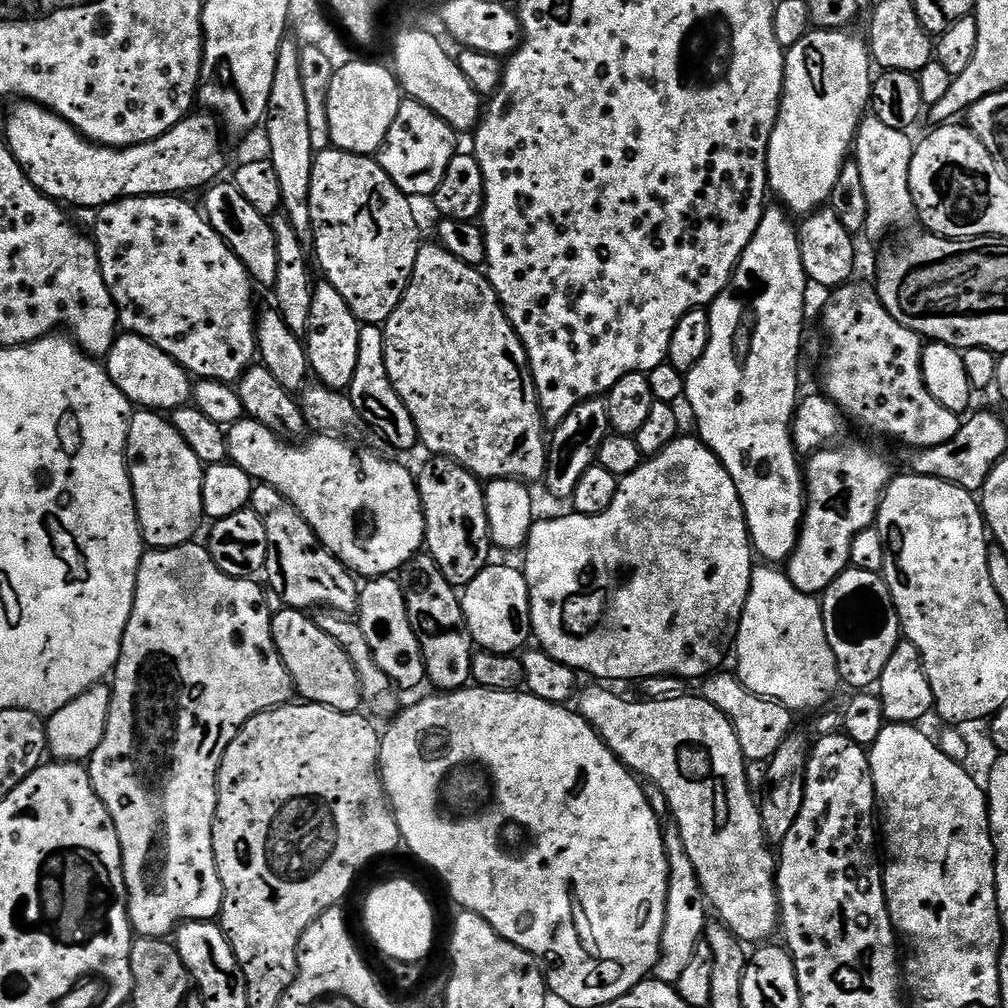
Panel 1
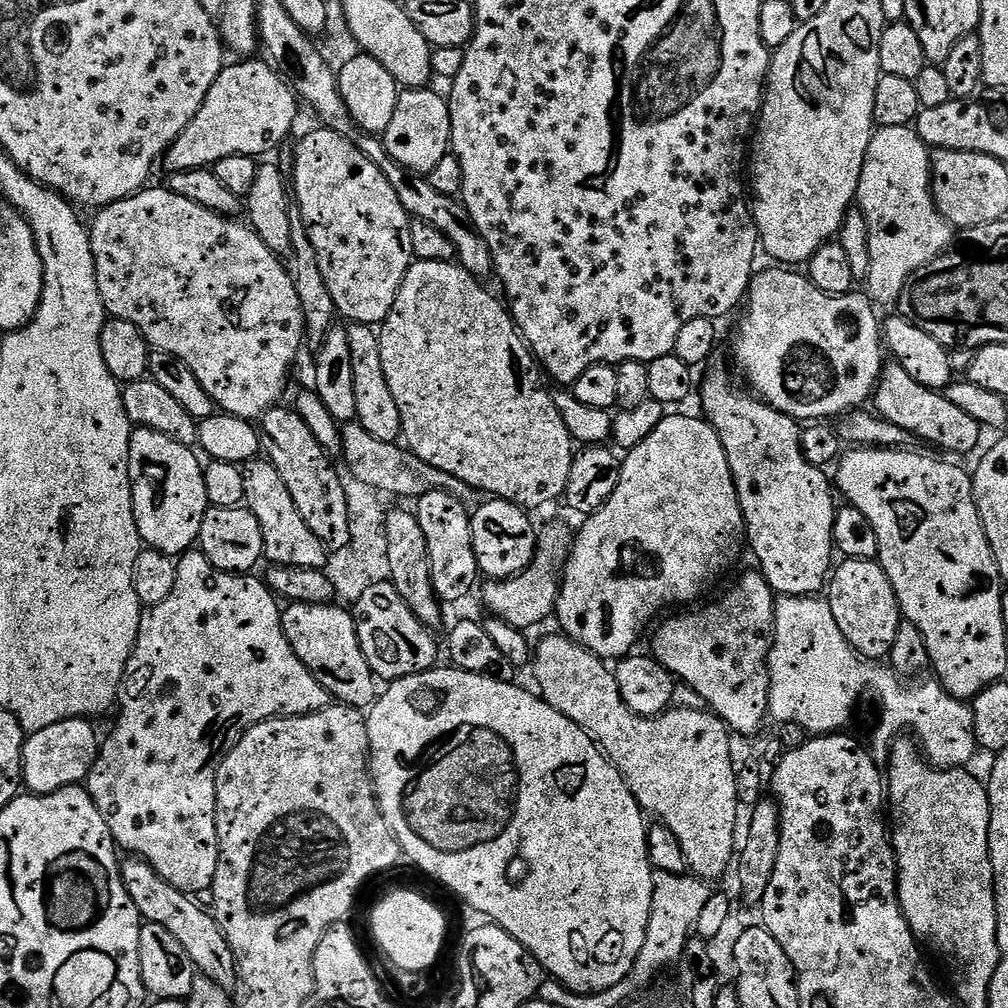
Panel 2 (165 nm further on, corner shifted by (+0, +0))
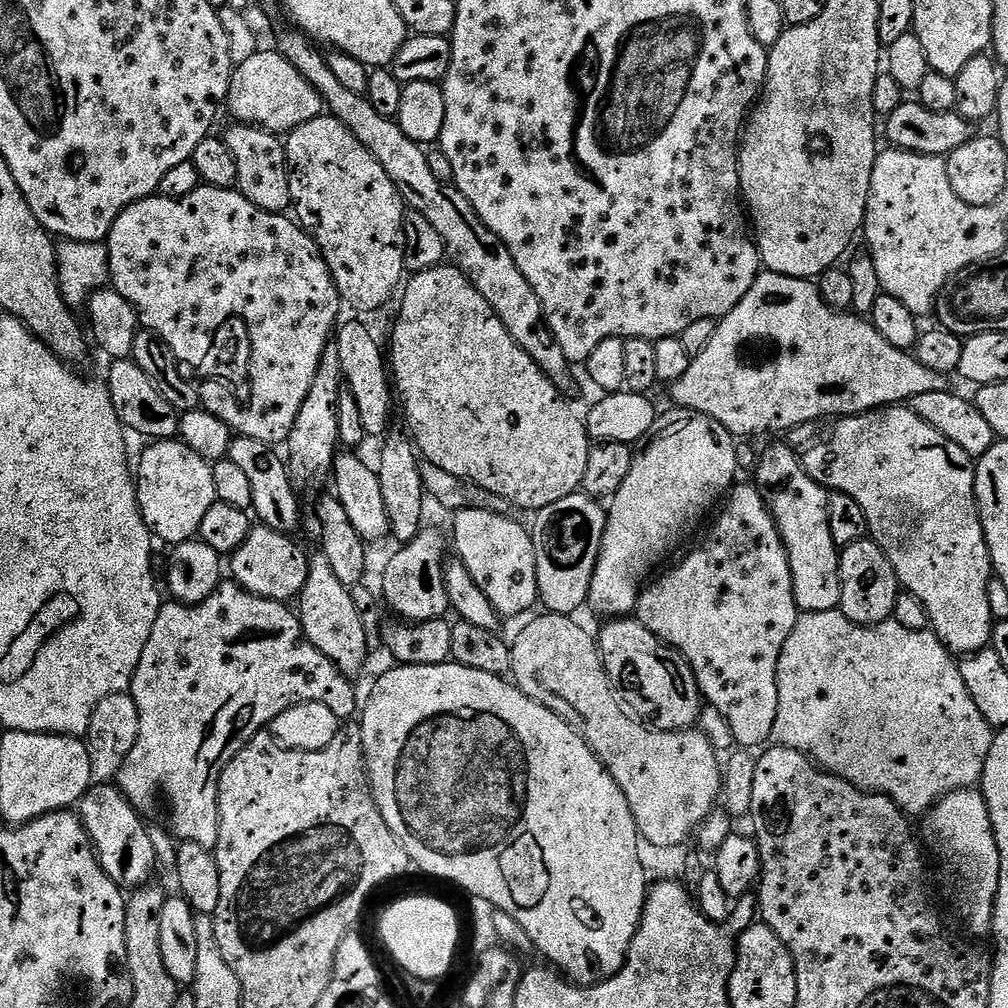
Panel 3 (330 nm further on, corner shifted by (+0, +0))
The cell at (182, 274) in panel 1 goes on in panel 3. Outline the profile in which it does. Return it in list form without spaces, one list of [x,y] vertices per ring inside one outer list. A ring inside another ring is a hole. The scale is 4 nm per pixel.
[[[201,186],[182,198],[166,198],[153,194],[147,196],[145,200],[132,204],[126,210],[122,210],[122,214],[118,214],[106,241],[109,250],[111,287],[115,288],[118,294],[122,294],[122,298],[126,298],[126,302],[130,302],[130,306],[134,306],[141,325],[147,331],[158,334],[158,338],[166,341],[181,365],[193,364],[194,367],[200,368],[207,360],[212,364],[218,363],[220,352],[218,349],[212,348],[216,344],[216,331],[226,327],[228,320],[236,319],[244,323],[240,336],[245,340],[244,348],[248,351],[248,368],[210,369],[209,380],[199,381],[198,384],[200,402],[207,411],[222,418],[222,422],[226,422],[226,426],[231,428],[236,436],[258,438],[258,442],[266,442],[273,446],[283,445],[291,436],[292,427],[298,418],[298,410],[302,410],[302,402],[306,402],[306,394],[310,394],[310,382],[314,382],[314,374],[318,374],[322,354],[333,339],[338,321],[341,319],[340,308],[342,309],[342,301],[336,289],[336,283],[326,266],[324,256],[320,253],[320,247],[295,219],[287,220],[288,218],[287,215],[279,212],[267,212],[254,206],[254,202],[247,200],[239,190]],[[240,396],[248,396],[248,401],[240,400]]]

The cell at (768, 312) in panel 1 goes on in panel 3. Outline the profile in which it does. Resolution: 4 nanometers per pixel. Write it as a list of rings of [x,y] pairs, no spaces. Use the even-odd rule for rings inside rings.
[[[772,444],[756,464],[755,487],[759,488],[784,543],[790,562],[794,602],[801,613],[834,612],[840,606],[840,553],[830,538],[829,489],[806,474],[801,457],[784,444]]]

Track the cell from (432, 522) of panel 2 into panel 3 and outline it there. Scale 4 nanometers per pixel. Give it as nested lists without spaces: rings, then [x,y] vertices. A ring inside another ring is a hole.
[[[425,528],[403,545],[401,552],[396,552],[388,560],[384,568],[384,600],[397,612],[399,619],[404,622],[415,622],[421,624],[427,620],[439,620],[449,611],[448,595],[444,585],[444,556],[445,537],[433,529]]]

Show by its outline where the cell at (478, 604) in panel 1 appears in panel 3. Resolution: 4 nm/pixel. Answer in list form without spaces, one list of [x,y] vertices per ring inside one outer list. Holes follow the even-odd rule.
[[[579,491],[541,508],[533,520],[536,521],[530,524],[530,531],[536,555],[539,603],[545,604],[549,613],[572,616],[588,603],[592,572],[596,569],[608,521],[605,505]]]

